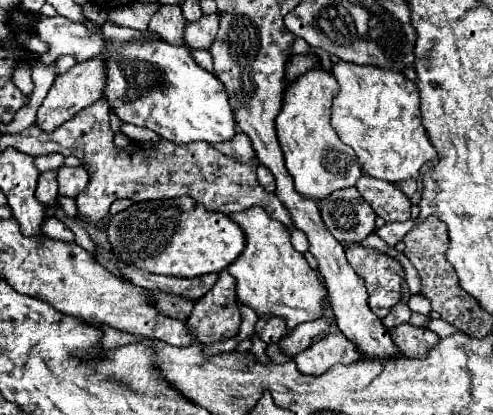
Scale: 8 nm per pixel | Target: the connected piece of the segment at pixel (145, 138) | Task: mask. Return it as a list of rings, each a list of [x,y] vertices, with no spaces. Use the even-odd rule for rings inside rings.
[[[124,123],[121,126],[121,131],[130,139],[136,140],[139,142],[158,142],[158,140],[162,140],[158,134],[152,132],[152,130],[148,130],[147,128],[142,128],[135,126],[130,123]]]

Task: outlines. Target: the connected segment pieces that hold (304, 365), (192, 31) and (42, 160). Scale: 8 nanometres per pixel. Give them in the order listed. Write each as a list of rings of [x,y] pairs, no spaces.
[[[340,330],[326,334],[322,340],[316,340],[310,348],[294,356],[294,362],[304,374],[320,374],[334,364],[352,364],[362,358],[352,340],[348,340]]]
[[[218,14],[202,16],[196,22],[188,22],[184,26],[184,46],[192,50],[210,50],[214,36],[216,36]]]
[[[48,154],[48,156],[40,156],[40,158],[36,158],[36,168],[40,170],[40,172],[46,172],[46,170],[54,170],[64,165],[65,157],[56,156],[54,154]]]

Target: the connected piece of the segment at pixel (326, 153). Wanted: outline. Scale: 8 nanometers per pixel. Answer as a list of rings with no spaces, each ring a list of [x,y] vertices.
[[[308,70],[296,82],[286,86],[284,104],[276,118],[276,130],[284,152],[286,170],[294,178],[296,190],[312,200],[324,200],[336,190],[350,188],[362,176],[362,168],[356,162],[354,150],[340,142],[330,124],[332,100],[336,94],[338,84],[330,72]]]

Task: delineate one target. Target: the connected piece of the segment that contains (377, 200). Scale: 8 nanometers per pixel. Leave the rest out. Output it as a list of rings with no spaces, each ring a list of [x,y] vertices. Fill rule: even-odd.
[[[362,176],[356,184],[362,198],[372,206],[372,210],[386,222],[406,222],[410,220],[410,200],[388,182],[380,182],[372,176]]]

